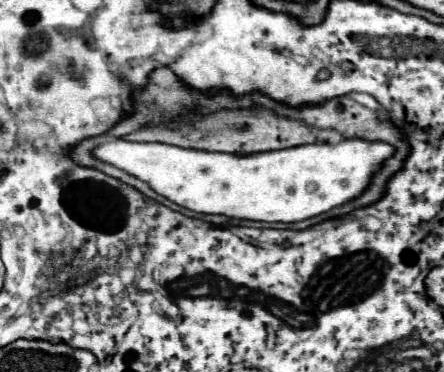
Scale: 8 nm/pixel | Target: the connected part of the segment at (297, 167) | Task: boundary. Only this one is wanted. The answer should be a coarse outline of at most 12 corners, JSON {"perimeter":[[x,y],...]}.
{"perimeter":[[344,139],[230,155],[90,151],[196,213],[296,223],[360,197],[394,155]]}

